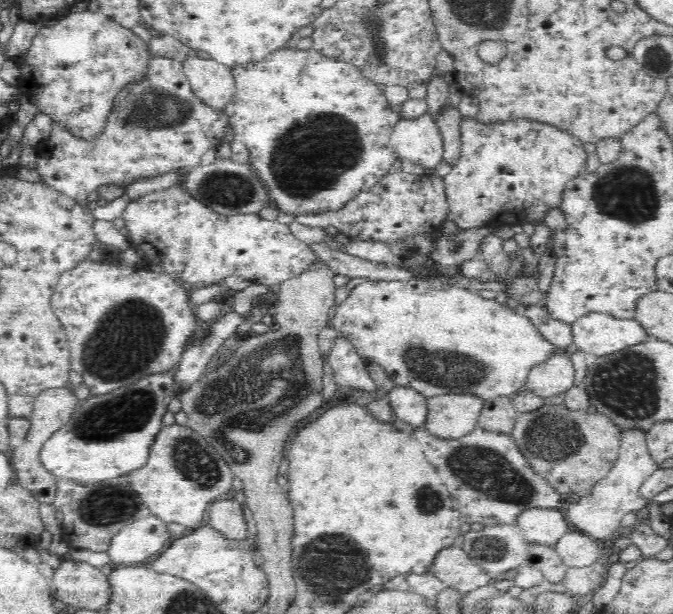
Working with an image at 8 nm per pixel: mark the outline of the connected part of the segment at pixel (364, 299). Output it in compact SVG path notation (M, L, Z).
M363 280L361 284L354 286L342 302L338 302L332 310L332 318L329 325L337 334L348 338L352 344L360 346L380 346L386 340L396 340L396 334L400 342L396 348L400 348L404 342L420 342L430 352L454 352L460 354L480 366L478 376L470 384L466 384L466 390L476 393L484 400L498 395L512 396L520 388L524 387L526 374L532 364L544 360L548 354L556 352L556 348L536 335L532 325L528 323L522 312L511 311L505 305L500 305L494 300L485 300L479 292L456 288L456 286L442 283L441 281L372 281Z

